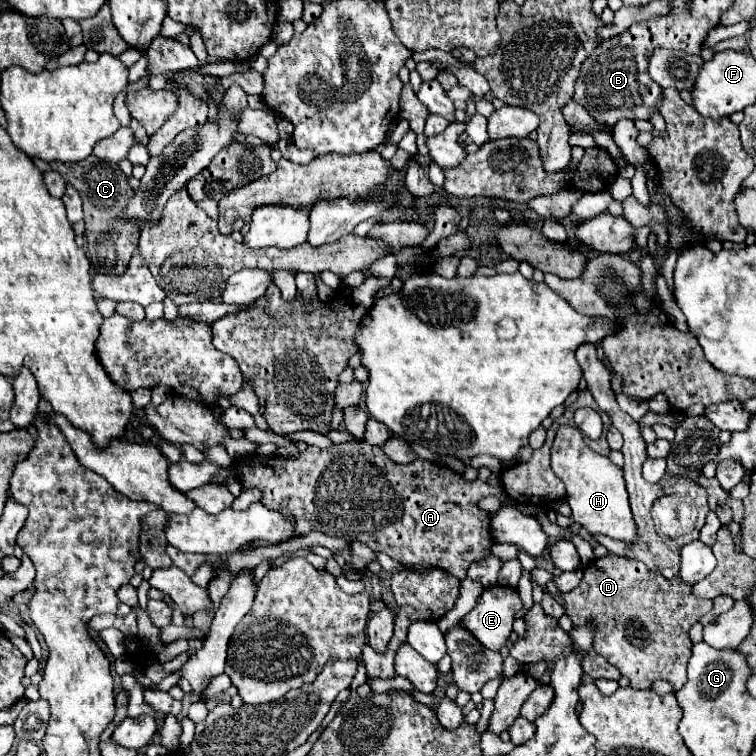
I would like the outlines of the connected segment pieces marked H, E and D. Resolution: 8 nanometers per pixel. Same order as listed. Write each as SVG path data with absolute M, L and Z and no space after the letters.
M572 426L558 428L552 446L552 470L568 490L568 502L572 508L574 522L584 526L590 534L604 534L624 542L634 540L636 524L630 512L622 468L618 468L608 456L592 452L586 446L580 430Z
M494 584L494 586L488 586L476 600L476 606L460 620L460 624L472 632L472 636L476 636L476 640L480 640L480 644L484 644L484 648L488 650L500 650L510 632L512 632L512 624L516 620L516 614L522 610L522 600L518 596L518 590L516 588L510 588L510 586L500 586L500 584Z
M606 554L604 558L590 562L582 570L582 574L584 576L580 584L562 598L566 600L566 614L572 618L574 626L594 626L592 648L610 664L614 664L620 674L630 680L632 688L646 690L654 680L660 678L672 682L676 690L682 688L686 684L686 664L692 654L688 628L712 608L712 600L700 600L692 594L690 584L684 584L678 578L658 576L658 572L652 572L650 568L646 568L646 564L616 554Z

